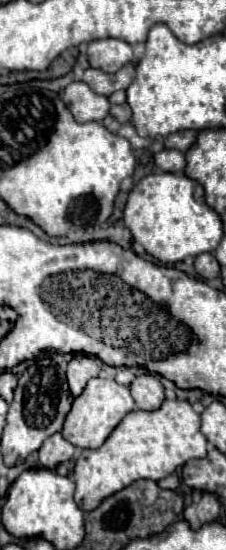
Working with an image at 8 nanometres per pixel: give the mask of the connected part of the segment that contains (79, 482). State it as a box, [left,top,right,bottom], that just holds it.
[74,399,206,511]

